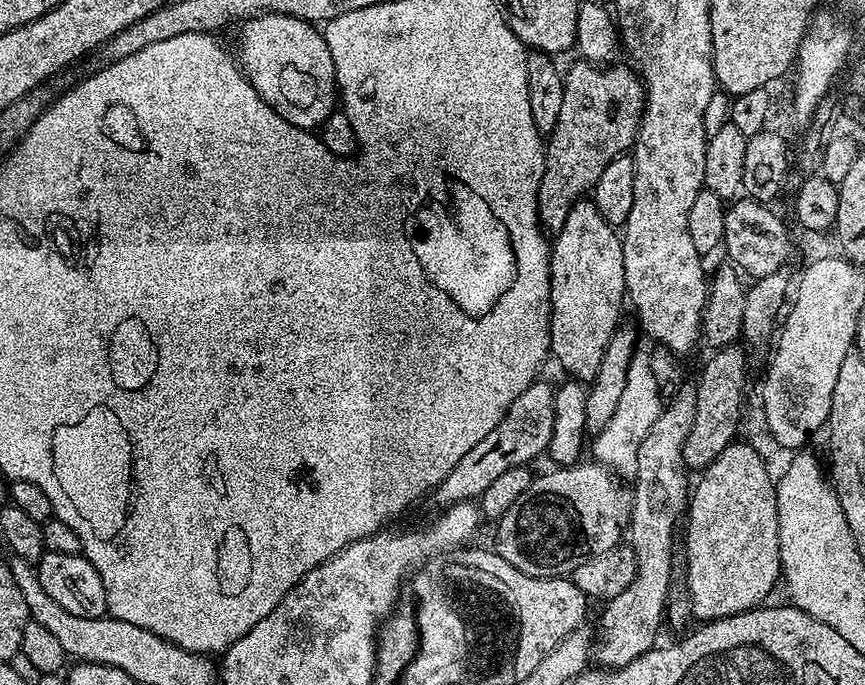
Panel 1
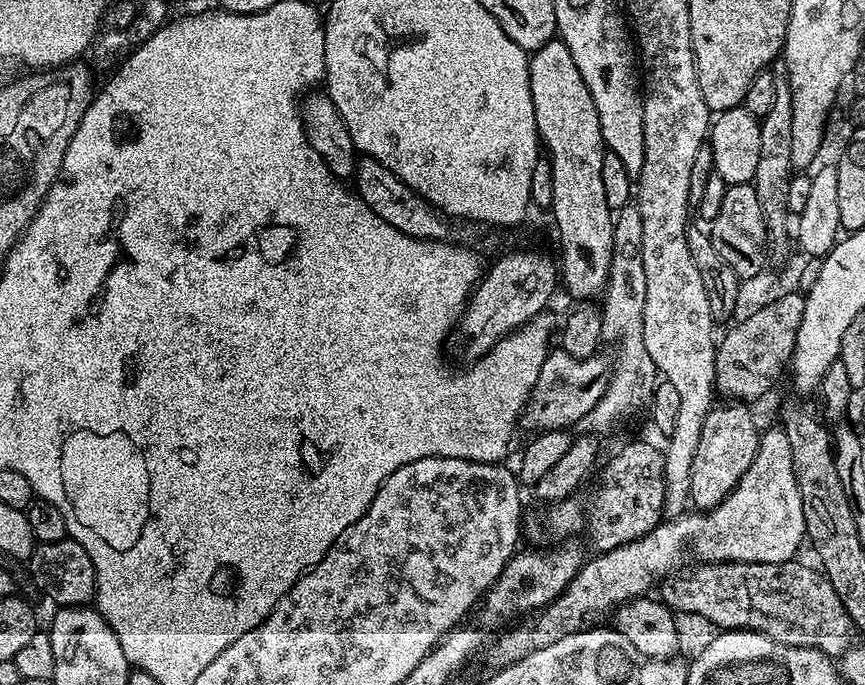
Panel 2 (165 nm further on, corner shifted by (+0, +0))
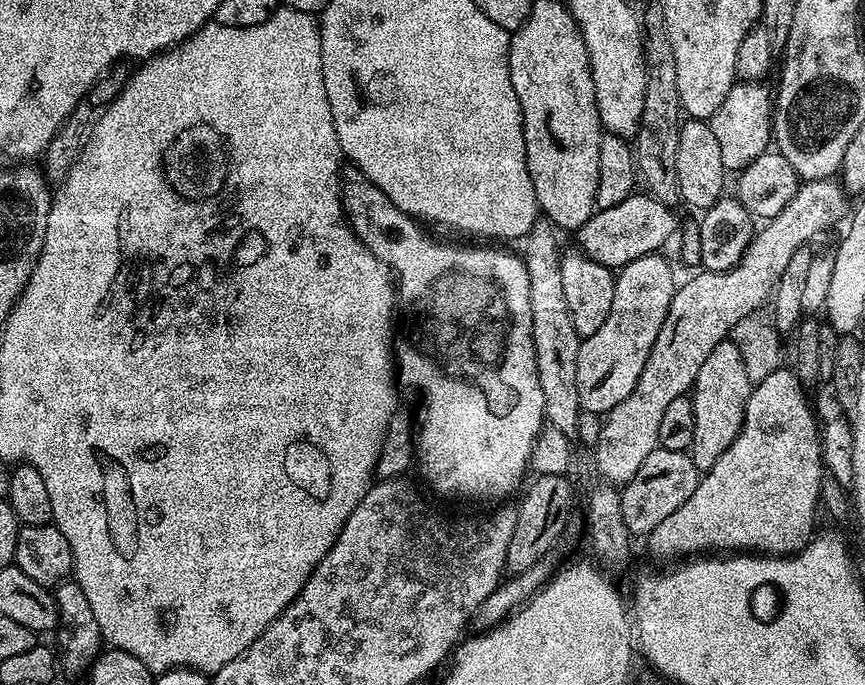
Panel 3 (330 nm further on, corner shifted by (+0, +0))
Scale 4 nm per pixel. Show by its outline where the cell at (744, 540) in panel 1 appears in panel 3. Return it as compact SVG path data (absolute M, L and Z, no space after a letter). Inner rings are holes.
M729 338L718 342L706 362L702 362L702 370L698 370L698 378L691 393L694 406L694 442L690 455L694 466L707 470L718 462L722 454L738 438L740 427L746 414L746 402L750 398L754 383L746 374L745 363L742 362L738 346Z

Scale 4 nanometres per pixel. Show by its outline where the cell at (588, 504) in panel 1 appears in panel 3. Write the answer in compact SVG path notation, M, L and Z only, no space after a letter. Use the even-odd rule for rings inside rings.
M656 448L642 466L638 466L638 474L630 478L627 484L623 485L620 492L620 505L622 506L622 518L626 522L629 533L640 535L640 538L647 537L654 526L661 524L666 517L674 514L690 494L698 486L702 472L694 466L691 455L688 452L678 450L666 450Z

